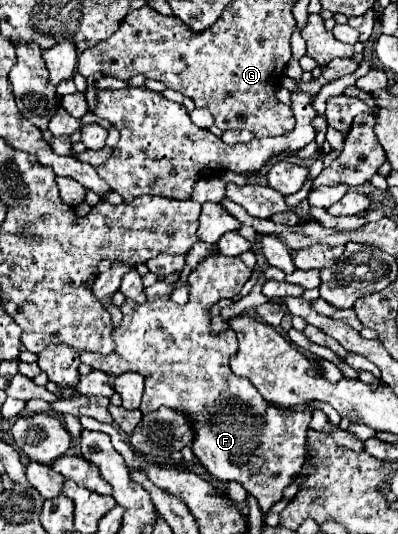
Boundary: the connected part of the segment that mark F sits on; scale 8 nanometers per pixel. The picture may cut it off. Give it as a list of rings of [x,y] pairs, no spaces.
[[[210,254],[204,258],[190,274],[186,284],[190,286],[190,300],[184,306],[178,306],[170,300],[170,288],[174,284],[168,282],[156,282],[154,286],[144,288],[146,302],[136,304],[134,300],[126,300],[120,308],[124,314],[124,320],[120,328],[112,332],[114,340],[114,352],[108,356],[96,356],[92,352],[84,352],[80,358],[84,364],[88,364],[92,370],[102,370],[110,376],[118,376],[120,372],[138,372],[146,380],[142,404],[138,410],[142,414],[154,412],[160,406],[176,408],[178,412],[188,412],[192,420],[196,420],[196,440],[192,444],[192,450],[198,458],[198,462],[216,478],[216,480],[236,480],[240,482],[250,496],[254,496],[260,504],[260,510],[266,514],[278,500],[284,496],[284,488],[294,482],[298,472],[304,464],[306,454],[306,432],[310,426],[312,414],[308,410],[288,412],[278,410],[270,406],[258,392],[252,388],[250,380],[232,376],[232,370],[228,368],[228,358],[238,350],[238,340],[234,332],[222,332],[218,336],[210,334],[210,312],[208,306],[220,302],[222,298],[236,296],[242,286],[246,284],[248,276],[252,274],[250,268],[244,266],[240,258],[228,258],[222,254]]]

